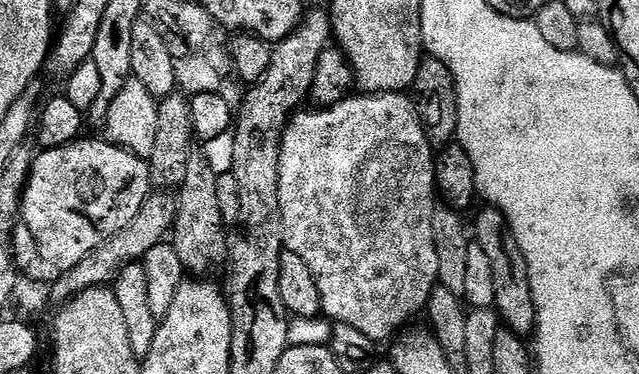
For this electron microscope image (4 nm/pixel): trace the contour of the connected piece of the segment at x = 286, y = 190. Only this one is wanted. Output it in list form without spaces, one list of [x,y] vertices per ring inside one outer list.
[[[400,92],[354,94],[343,100],[341,104],[334,104],[331,108],[318,108],[313,110],[314,112],[306,111],[299,110],[291,115],[289,124],[281,133],[278,145],[278,197],[280,198],[278,213],[282,219],[282,243],[285,251],[300,254],[300,258],[304,258],[304,263],[308,265],[312,278],[316,280],[323,313],[334,324],[352,326],[353,329],[360,330],[360,334],[364,334],[375,342],[386,339],[389,341],[395,333],[405,329],[411,323],[409,320],[417,312],[419,315],[425,309],[432,290],[439,287],[440,258],[436,258],[436,242],[432,230],[432,218],[436,207],[436,201],[434,201],[434,196],[436,197],[435,149],[430,147],[424,126],[414,109],[413,99]]]

